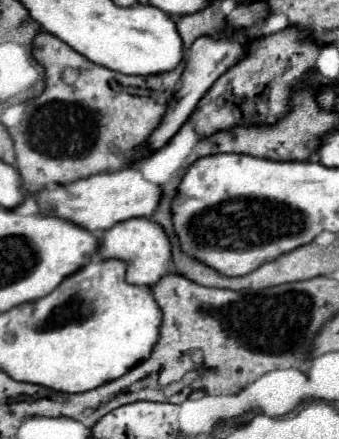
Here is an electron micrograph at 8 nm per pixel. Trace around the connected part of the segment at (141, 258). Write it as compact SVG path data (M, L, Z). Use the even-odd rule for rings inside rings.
M131 218L119 222L117 226L105 230L101 236L101 250L97 254L105 260L121 258L127 264L125 280L135 286L153 286L161 276L169 272L169 258L171 258L171 244L165 236L163 228L149 220L149 218Z

